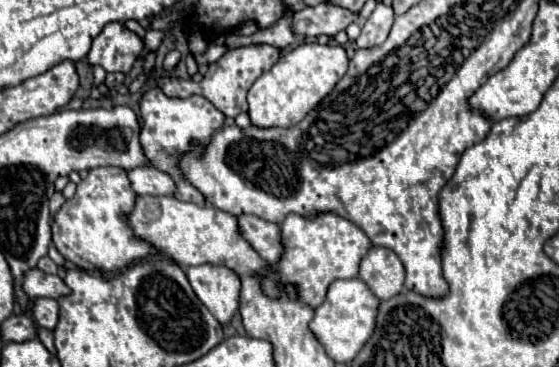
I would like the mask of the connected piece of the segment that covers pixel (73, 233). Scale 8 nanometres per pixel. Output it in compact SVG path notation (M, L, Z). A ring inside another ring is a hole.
M123 168L89 170L87 178L77 184L75 196L65 200L65 204L53 214L51 230L55 248L65 260L93 272L115 272L137 258L153 254L155 250L147 242L141 242L131 234L125 220L125 214L131 212L133 202L135 192L131 190L127 172Z

